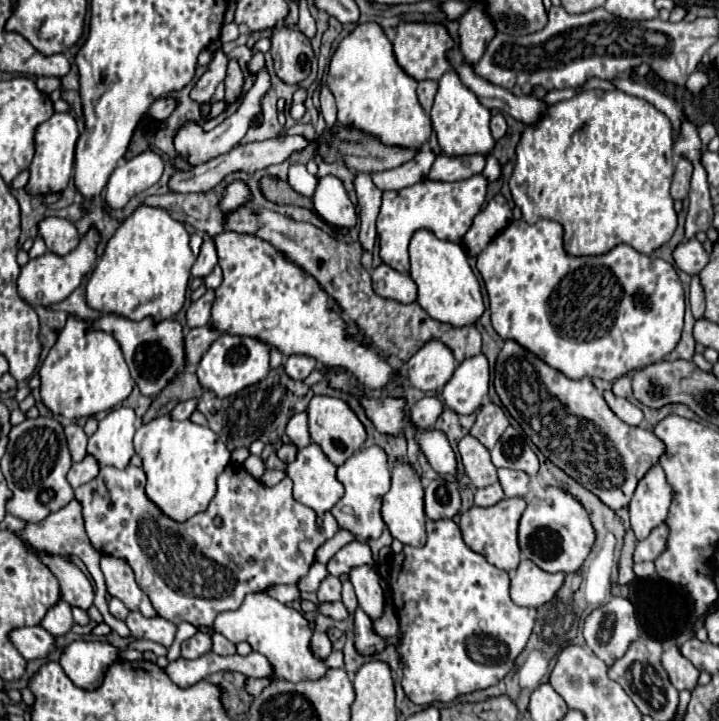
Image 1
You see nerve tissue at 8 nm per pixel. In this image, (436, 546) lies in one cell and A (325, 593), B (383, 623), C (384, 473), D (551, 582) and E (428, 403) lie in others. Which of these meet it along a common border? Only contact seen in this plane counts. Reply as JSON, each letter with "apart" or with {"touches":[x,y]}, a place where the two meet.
{"A":"apart","B":{"touches":[398,619]},"C":"apart","D":{"touches":[512,599]},"E":"apart"}

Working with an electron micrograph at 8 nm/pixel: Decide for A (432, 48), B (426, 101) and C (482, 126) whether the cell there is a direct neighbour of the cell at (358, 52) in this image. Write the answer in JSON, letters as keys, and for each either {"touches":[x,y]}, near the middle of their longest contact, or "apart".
{"A":{"touches":[400,66]},"B":{"touches":[418,100]},"C":{"touches":[431,121]}}

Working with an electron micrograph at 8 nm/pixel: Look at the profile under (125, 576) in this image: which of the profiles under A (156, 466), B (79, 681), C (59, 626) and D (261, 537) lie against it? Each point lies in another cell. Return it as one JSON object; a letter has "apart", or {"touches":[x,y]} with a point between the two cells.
{"A":"apart","B":"apart","C":"apart","D":{"touches":[135,579]}}

